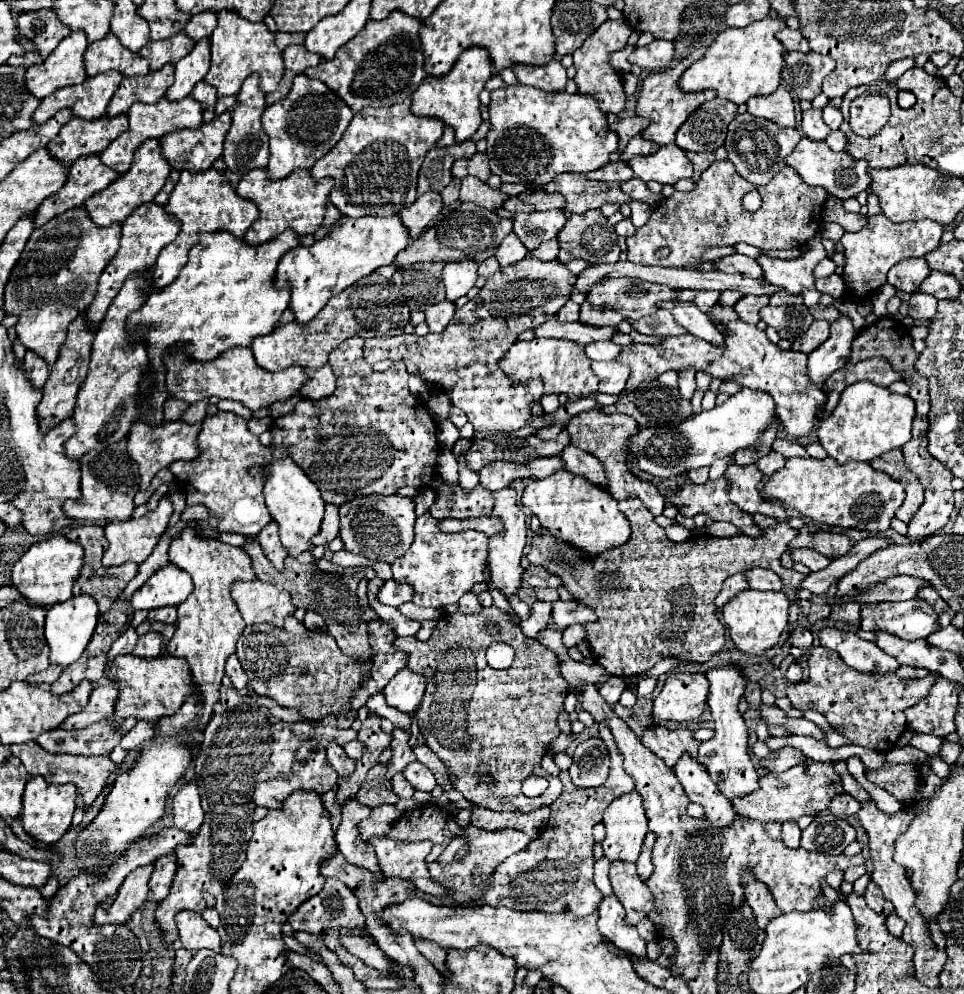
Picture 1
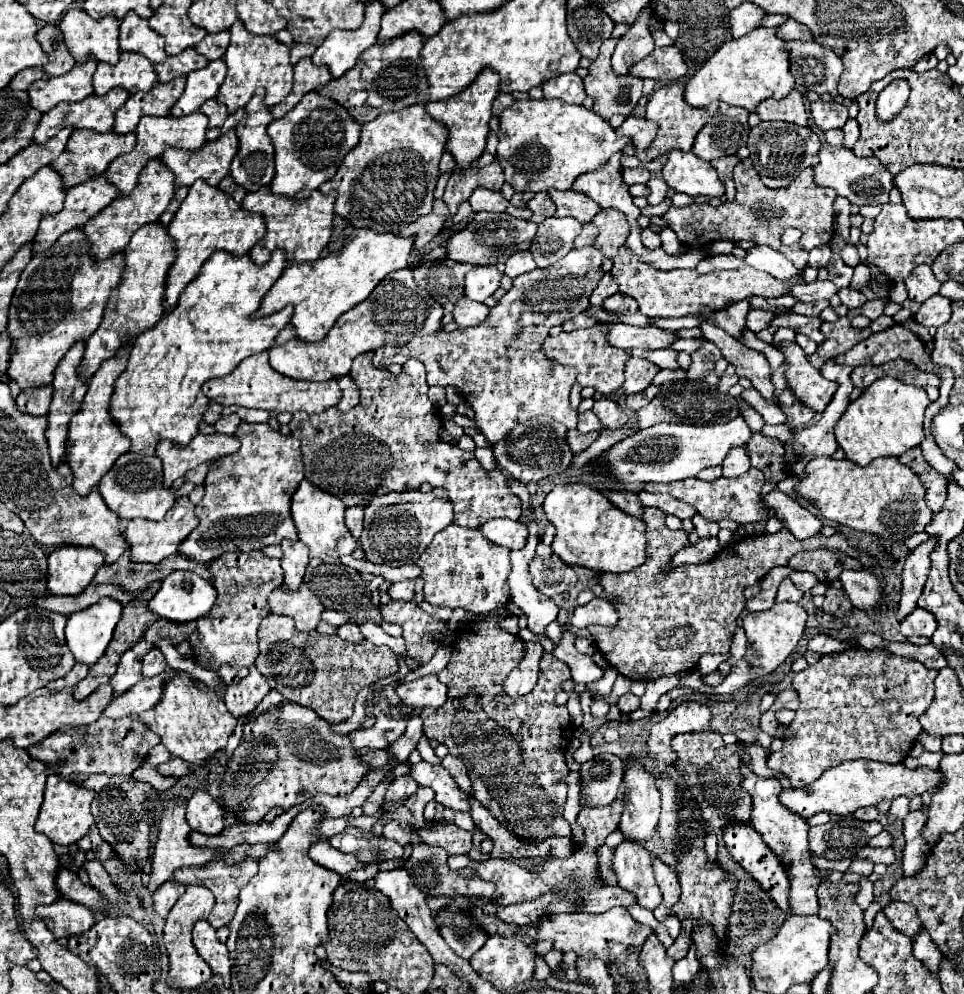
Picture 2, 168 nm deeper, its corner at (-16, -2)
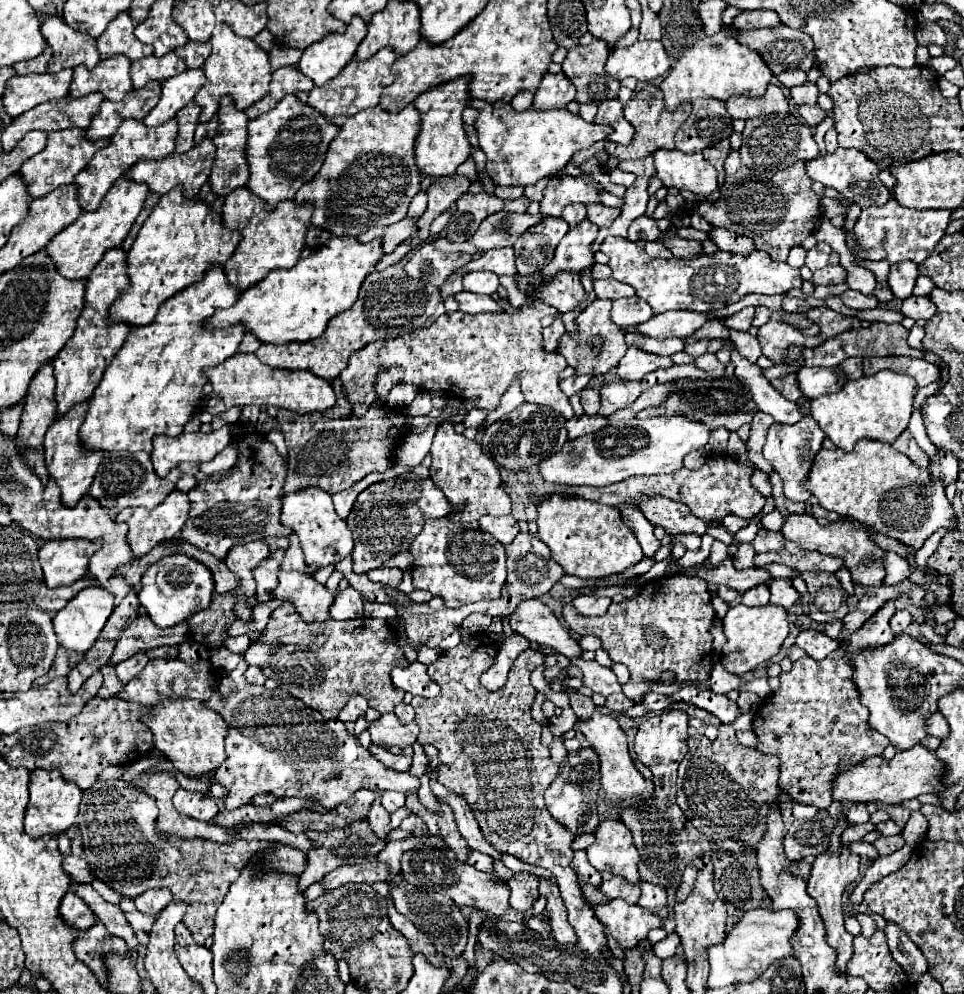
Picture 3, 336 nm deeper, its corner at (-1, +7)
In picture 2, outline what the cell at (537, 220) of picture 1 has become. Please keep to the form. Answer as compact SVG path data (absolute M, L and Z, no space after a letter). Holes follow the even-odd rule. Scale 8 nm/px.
M546 217L538 223L536 237L530 245L534 261L538 267L550 267L562 259L570 249L574 239L580 235L582 223L574 217Z

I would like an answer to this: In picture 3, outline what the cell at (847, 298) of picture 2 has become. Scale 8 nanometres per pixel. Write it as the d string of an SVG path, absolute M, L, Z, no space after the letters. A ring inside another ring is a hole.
M847 290L841 298L843 298L843 302L845 302L849 308L853 308L853 310L871 310L871 308L877 308L877 306L879 306L877 298L867 296L867 294L861 294L861 292L857 292L857 290Z

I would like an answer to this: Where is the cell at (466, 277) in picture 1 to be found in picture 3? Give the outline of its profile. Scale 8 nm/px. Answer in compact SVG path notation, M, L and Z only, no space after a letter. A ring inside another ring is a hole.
M467 272L463 276L463 286L467 292L493 294L499 288L499 276L493 272Z

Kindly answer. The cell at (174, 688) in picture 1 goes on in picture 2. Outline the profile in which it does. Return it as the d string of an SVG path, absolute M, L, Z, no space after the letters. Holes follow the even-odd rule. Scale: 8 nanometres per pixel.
M174 671L174 675L166 679L164 699L160 699L156 707L144 711L140 721L144 721L156 735L160 735L162 743L174 757L196 765L202 765L218 749L224 749L228 737L236 727L236 719L228 713L224 701L218 699L216 691L200 689L192 675L186 671Z

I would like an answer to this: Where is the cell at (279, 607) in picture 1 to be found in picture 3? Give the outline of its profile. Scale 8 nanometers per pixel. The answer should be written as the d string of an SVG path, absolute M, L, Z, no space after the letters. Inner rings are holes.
M279 572L279 586L273 592L279 600L291 600L305 622L325 622L335 596L305 572Z

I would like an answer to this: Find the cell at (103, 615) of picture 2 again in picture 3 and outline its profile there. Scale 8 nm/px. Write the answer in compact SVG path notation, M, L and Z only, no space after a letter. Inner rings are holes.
M89 586L89 588L81 590L53 618L53 626L55 626L55 632L57 632L59 644L69 648L69 650L75 650L75 652L87 652L95 644L95 640L99 638L107 618L111 616L111 612L115 608L113 600L115 600L113 594L109 590L105 590L105 588L101 588L101 586Z

